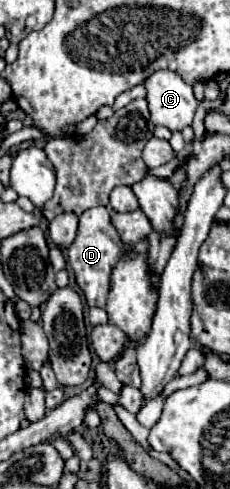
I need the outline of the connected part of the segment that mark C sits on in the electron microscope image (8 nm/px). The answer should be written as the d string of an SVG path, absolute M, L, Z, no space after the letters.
M153 73L153 77L145 81L145 89L151 121L155 125L181 131L193 123L197 99L193 97L191 85L177 77L177 73Z

